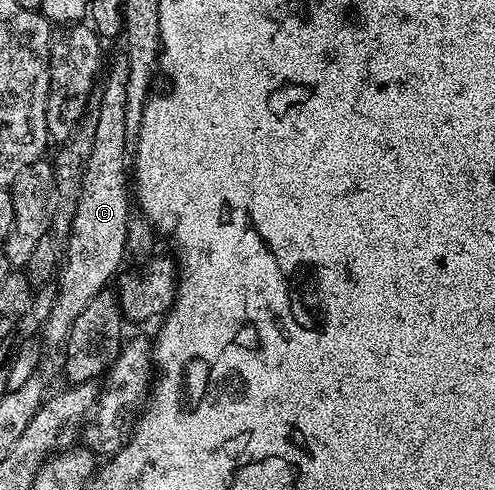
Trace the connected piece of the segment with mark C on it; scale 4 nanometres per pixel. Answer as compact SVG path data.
M118 58L114 64L114 69L110 72L110 77L106 80L102 92L100 88L99 121L96 125L95 145L92 146L91 157L88 158L86 168L83 170L83 188L80 190L79 205L76 206L75 221L72 222L71 238L67 242L66 257L60 268L60 275L57 277L56 295L54 304L51 306L51 313L43 322L40 331L40 343L45 355L50 356L56 362L63 359L63 349L66 346L66 339L72 324L79 317L80 313L92 301L96 294L107 287L117 277L123 267L122 259L127 259L126 239L132 213L132 196L126 193L126 119L124 110L126 109L126 83L128 82L128 66L125 59Z

